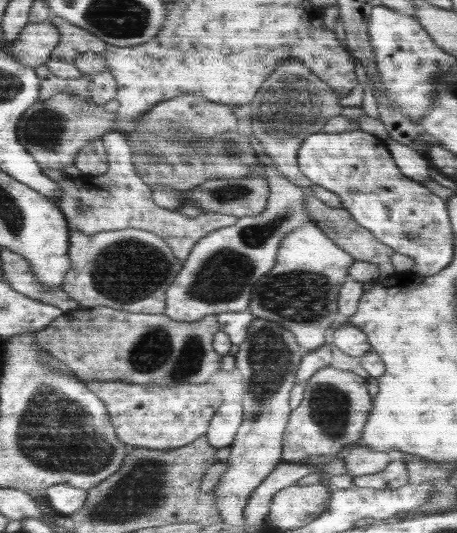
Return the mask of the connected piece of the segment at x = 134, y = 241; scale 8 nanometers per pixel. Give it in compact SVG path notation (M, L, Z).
M126 228L122 231L98 232L92 236L83 234L80 230L69 230L70 269L64 275L63 288L72 299L80 303L80 308L108 307L124 312L162 314L166 310L166 290L182 268L170 246L149 231Z

